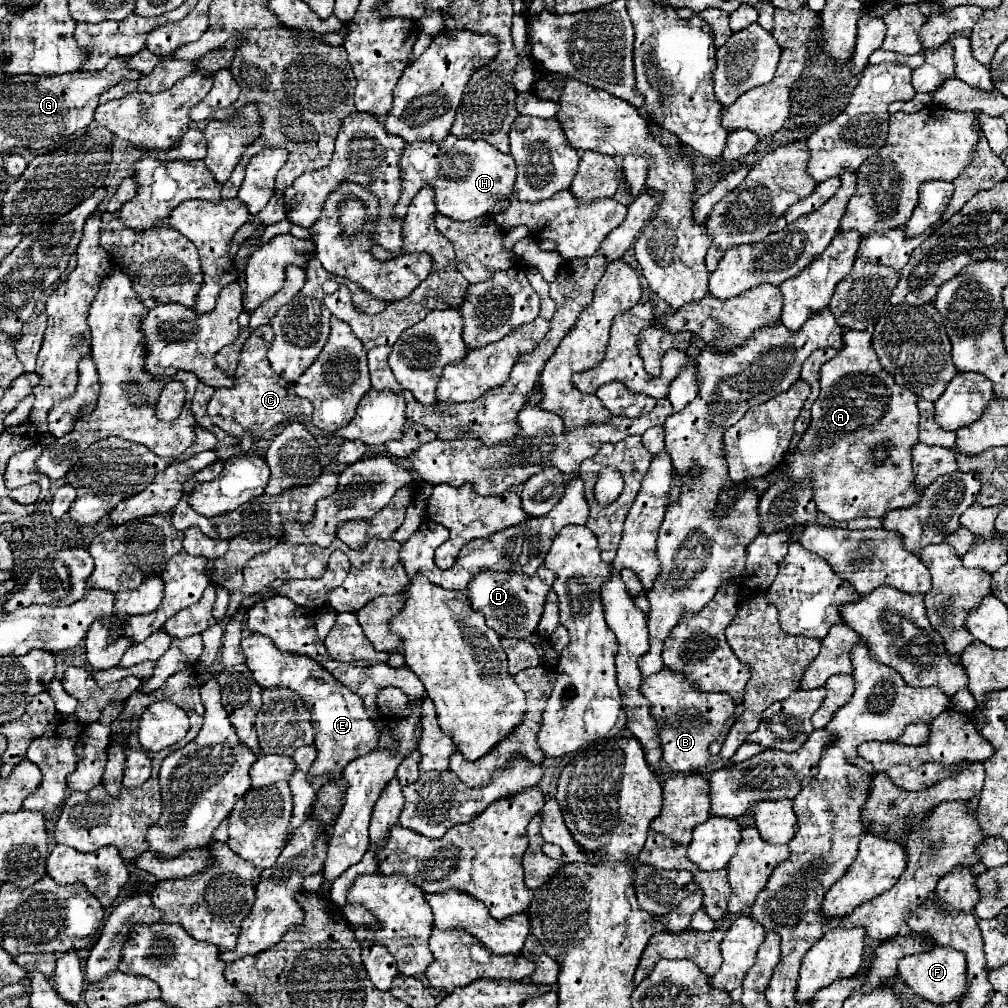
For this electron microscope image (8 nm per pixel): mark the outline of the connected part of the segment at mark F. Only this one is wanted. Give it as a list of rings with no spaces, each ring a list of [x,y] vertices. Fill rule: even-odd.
[[[932,944],[930,950],[926,950],[926,952],[902,958],[898,962],[898,972],[904,978],[904,982],[914,990],[916,996],[926,998],[930,1002],[936,1002],[936,1004],[946,1004],[946,1002],[954,1002],[954,1000],[958,1002],[960,996],[964,994],[966,960],[964,960],[964,954],[954,948]]]

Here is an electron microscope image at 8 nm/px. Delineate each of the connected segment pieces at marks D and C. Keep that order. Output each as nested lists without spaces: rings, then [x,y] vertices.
[[[546,566],[538,568],[536,574],[506,574],[506,572],[480,572],[468,584],[468,598],[474,610],[486,616],[486,624],[494,628],[502,638],[528,638],[536,632],[538,620],[542,616],[546,594],[550,592],[554,582],[554,572]]]
[[[262,326],[254,330],[242,348],[242,356],[240,356],[236,374],[232,378],[234,386],[216,388],[214,396],[208,402],[208,416],[212,424],[216,424],[218,428],[222,428],[232,436],[248,434],[254,440],[258,440],[266,430],[270,430],[280,422],[286,422],[300,414],[306,414],[306,416],[312,414],[310,400],[296,396],[294,384],[290,384],[288,380],[284,380],[272,370],[266,356],[272,342],[274,342],[274,332],[270,326]]]

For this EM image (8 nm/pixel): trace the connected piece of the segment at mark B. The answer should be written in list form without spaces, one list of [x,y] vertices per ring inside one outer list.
[[[662,668],[658,674],[646,678],[642,682],[642,694],[650,700],[650,716],[656,720],[658,738],[664,752],[664,762],[672,772],[696,772],[708,764],[710,742],[718,740],[726,720],[734,714],[734,700],[726,694],[702,692],[692,684],[686,684],[682,676]]]

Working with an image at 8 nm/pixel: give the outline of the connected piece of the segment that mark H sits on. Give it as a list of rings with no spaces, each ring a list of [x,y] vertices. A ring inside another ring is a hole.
[[[448,134],[442,142],[408,144],[408,148],[404,148],[402,152],[402,196],[396,206],[396,216],[398,218],[406,216],[406,208],[410,200],[418,194],[418,190],[424,184],[432,184],[432,188],[436,190],[436,208],[440,214],[450,216],[454,220],[472,220],[478,216],[486,216],[496,204],[502,204],[502,202],[510,204],[516,200],[514,198],[514,176],[516,176],[514,158],[510,154],[500,152],[486,140],[470,140],[470,138],[458,138],[454,134]]]

